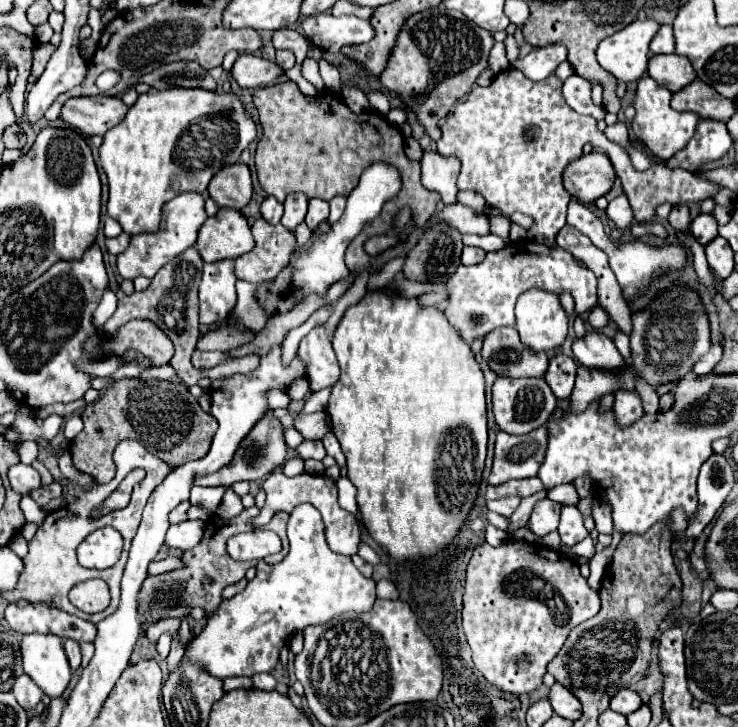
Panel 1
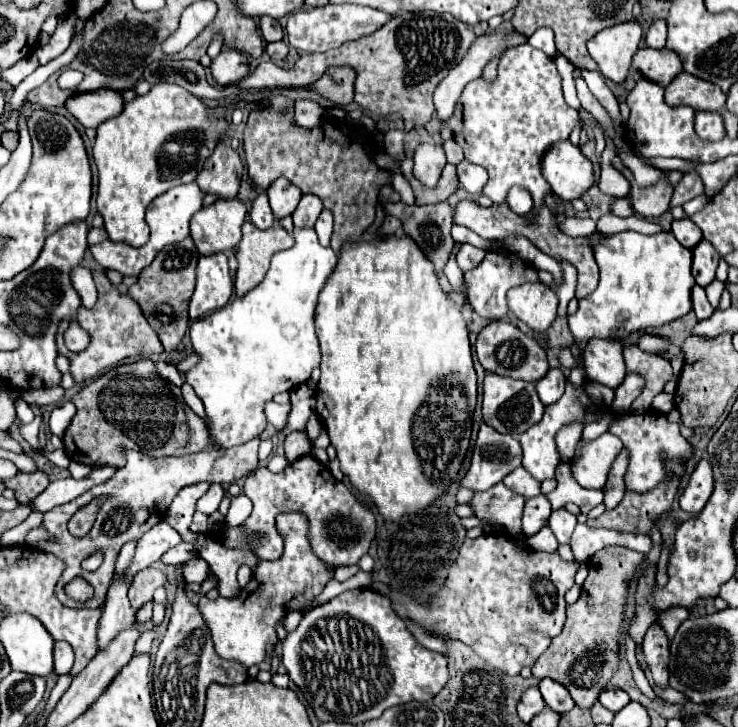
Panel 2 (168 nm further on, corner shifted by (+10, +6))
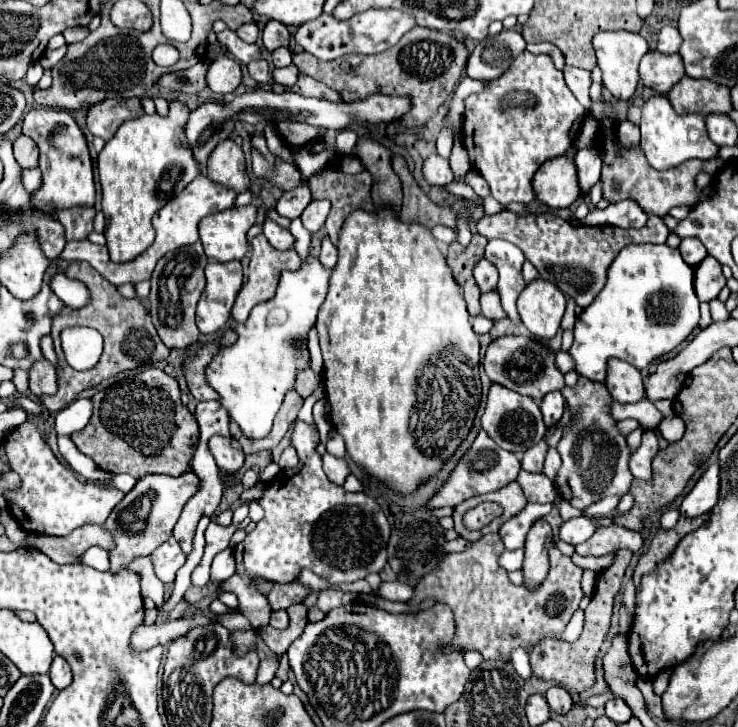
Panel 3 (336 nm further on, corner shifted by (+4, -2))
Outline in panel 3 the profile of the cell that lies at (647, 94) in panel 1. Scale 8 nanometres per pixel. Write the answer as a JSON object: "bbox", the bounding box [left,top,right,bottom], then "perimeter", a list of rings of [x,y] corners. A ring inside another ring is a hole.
{"bbox":[640,95,718,171],"perimeter":[[[654,95],[650,97],[644,107],[642,107],[642,119],[640,119],[640,129],[642,129],[642,141],[640,147],[644,149],[644,155],[648,163],[654,169],[666,171],[672,169],[688,159],[712,159],[718,153],[718,147],[710,141],[704,125],[704,115],[700,113],[688,113],[688,115],[678,115],[668,97],[664,95]]]}

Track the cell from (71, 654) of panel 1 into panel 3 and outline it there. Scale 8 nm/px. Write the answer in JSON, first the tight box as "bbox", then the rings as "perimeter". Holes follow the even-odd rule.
{"bbox":[50,657,72,691],"perimeter":[[[54,657],[52,667],[50,667],[50,679],[52,679],[52,685],[54,685],[58,691],[60,691],[60,689],[66,689],[66,687],[72,683],[72,671],[70,671],[66,659]]]}

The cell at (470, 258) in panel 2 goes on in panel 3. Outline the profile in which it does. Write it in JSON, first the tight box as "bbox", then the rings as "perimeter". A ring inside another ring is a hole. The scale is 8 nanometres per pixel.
{"bbox":[474,259,496,293],"perimeter":[[[486,259],[476,263],[476,267],[474,267],[474,279],[476,279],[476,283],[478,283],[482,293],[496,289],[496,269]]]}

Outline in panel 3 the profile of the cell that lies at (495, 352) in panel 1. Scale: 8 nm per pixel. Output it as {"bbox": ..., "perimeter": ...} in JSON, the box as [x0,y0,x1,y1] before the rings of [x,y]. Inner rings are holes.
{"bbox":[484,337,564,401],"perimeter":[[[500,337],[490,343],[486,357],[484,357],[484,371],[492,383],[498,383],[502,387],[508,387],[520,395],[528,395],[534,401],[542,401],[546,393],[562,391],[564,389],[564,375],[556,367],[554,351],[530,337]]]}

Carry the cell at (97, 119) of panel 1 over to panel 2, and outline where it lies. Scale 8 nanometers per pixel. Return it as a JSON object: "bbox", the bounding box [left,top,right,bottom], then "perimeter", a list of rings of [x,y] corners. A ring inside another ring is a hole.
{"bbox":[66,89,122,127],"perimeter":[[[98,89],[92,93],[74,93],[66,101],[66,109],[84,127],[98,127],[102,121],[122,113],[122,95],[110,89]]]}

